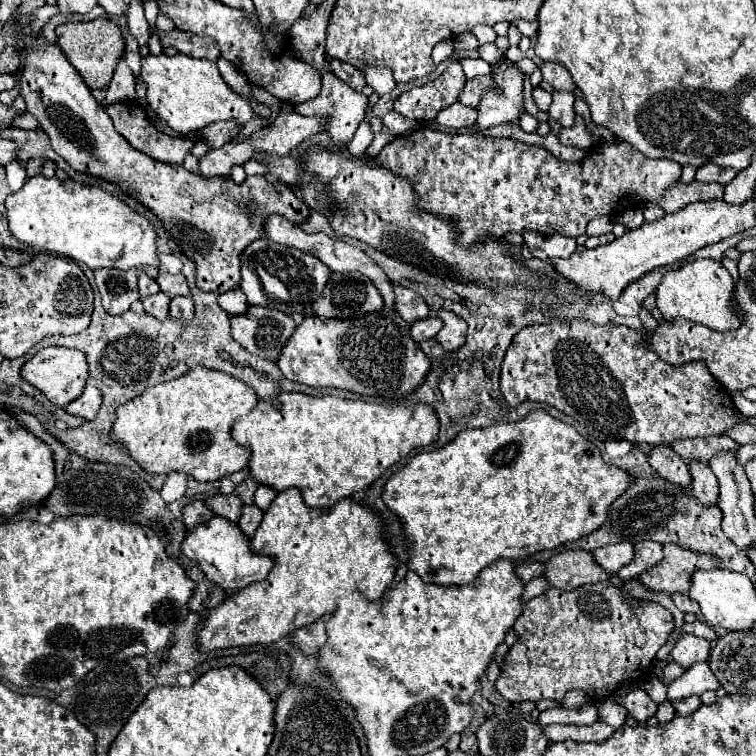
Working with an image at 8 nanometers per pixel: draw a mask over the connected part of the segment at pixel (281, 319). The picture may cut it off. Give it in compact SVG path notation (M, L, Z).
M251 306L247 314L231 316L231 334L247 352L277 362L285 342L295 332L289 314L267 306Z

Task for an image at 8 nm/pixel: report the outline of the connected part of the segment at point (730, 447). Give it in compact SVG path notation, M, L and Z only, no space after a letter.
M709 436L709 438L685 438L685 440L675 440L671 448L689 464L689 462L701 462L709 464L709 460L723 452L737 452L739 444L733 442L729 436Z

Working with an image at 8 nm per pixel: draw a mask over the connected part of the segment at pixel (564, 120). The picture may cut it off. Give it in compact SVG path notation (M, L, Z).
M553 92L553 104L549 108L549 116L559 122L565 128L571 128L575 122L575 110L573 110L575 96L573 92Z

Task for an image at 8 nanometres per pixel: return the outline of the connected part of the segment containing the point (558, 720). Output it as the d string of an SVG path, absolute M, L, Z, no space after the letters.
M583 704L579 708L549 708L543 710L539 716L541 726L549 724L577 724L577 726L587 726L593 724L599 718L597 706L595 704Z

